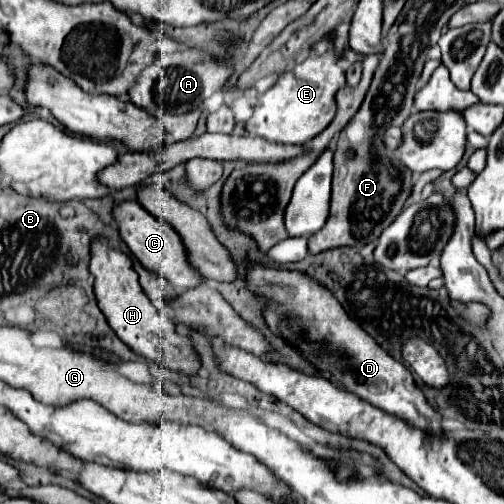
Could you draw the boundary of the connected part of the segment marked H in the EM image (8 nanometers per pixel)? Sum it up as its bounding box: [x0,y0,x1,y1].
[89,236,201,376]

